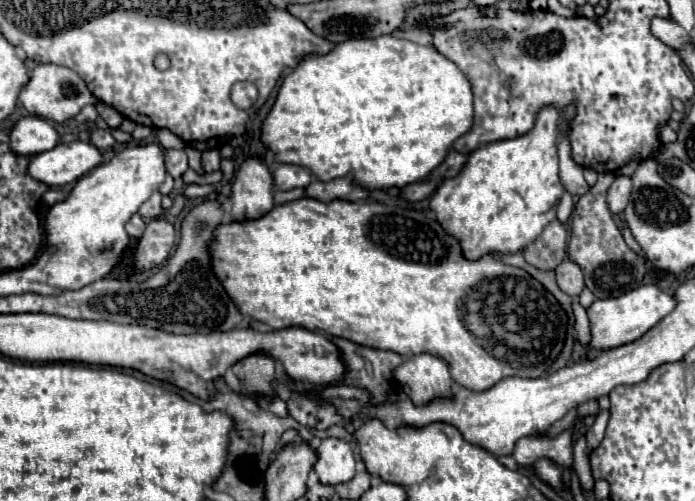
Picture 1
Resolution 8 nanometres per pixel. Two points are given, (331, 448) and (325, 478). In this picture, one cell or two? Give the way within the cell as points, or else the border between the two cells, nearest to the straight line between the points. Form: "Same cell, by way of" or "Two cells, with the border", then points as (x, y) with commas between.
Same cell, by way of (338, 464)

